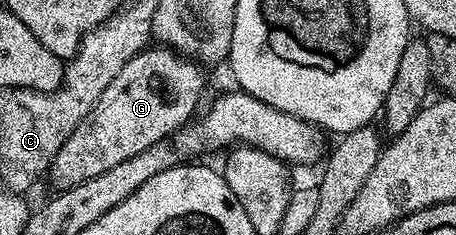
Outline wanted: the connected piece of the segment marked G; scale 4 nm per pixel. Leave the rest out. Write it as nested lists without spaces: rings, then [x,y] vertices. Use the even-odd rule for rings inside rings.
[[[152,49],[141,50],[125,64],[122,72],[110,80],[98,104],[90,108],[78,128],[70,132],[66,144],[58,148],[50,171],[50,178],[57,182],[57,187],[77,186],[94,176],[102,176],[102,172],[114,168],[114,164],[122,164],[122,160],[146,152],[150,144],[171,138],[180,127],[193,121],[204,90],[205,71],[174,50]]]

